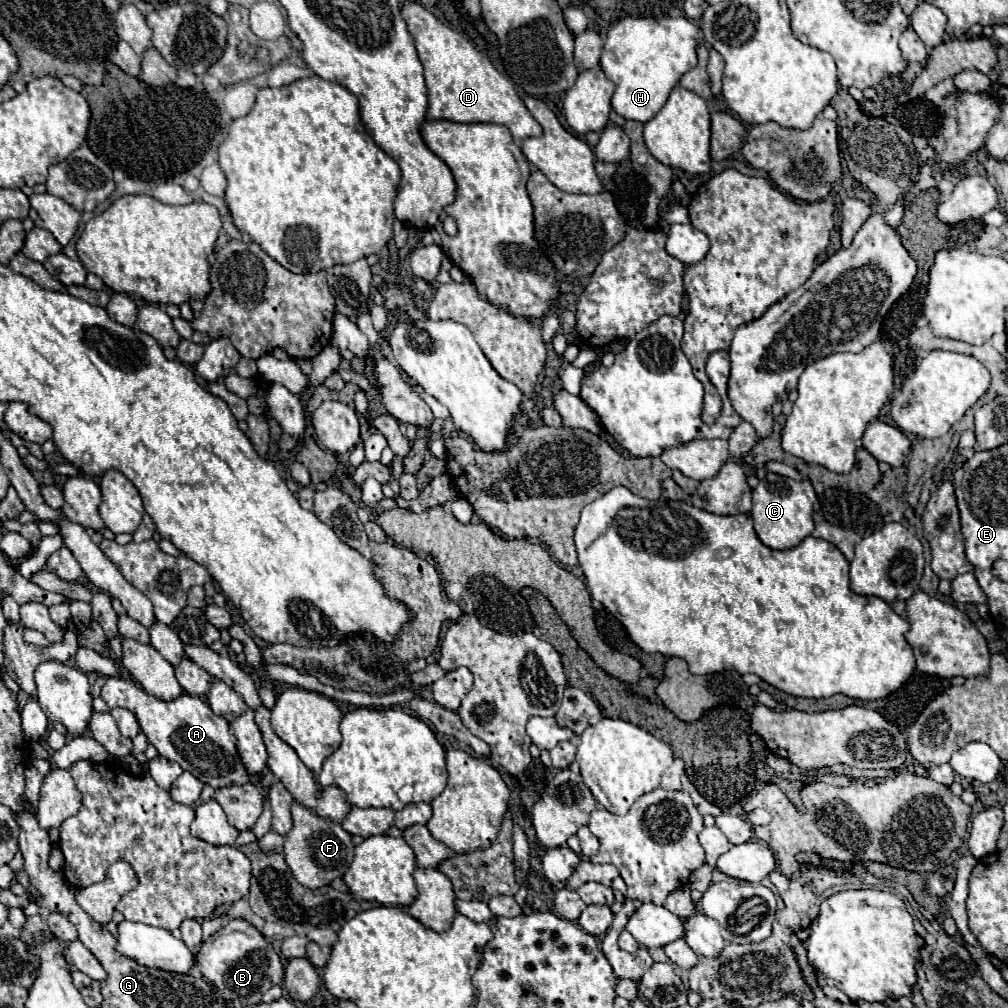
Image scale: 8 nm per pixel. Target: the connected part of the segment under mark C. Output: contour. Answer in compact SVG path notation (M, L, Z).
M768 472L766 478L760 480L760 484L752 492L750 514L752 514L754 530L758 538L774 550L786 550L786 548L798 546L806 536L812 534L815 528L813 506L817 498L809 480L792 480L792 478Z

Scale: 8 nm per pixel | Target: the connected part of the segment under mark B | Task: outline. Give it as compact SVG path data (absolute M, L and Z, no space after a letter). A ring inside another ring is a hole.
M230 920L216 934L212 934L198 952L198 970L226 996L226 1000L238 1000L240 1004L254 1006L262 994L272 986L282 984L282 962L272 944L246 920Z

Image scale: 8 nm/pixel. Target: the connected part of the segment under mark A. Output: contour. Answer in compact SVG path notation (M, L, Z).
M118 676L106 678L102 686L102 700L110 706L122 706L136 714L140 728L146 732L148 742L156 746L158 754L170 762L178 762L182 770L194 774L200 782L212 786L214 790L224 786L240 786L250 782L250 774L244 770L236 750L236 736L230 732L228 722L214 714L206 700L190 694L182 694L176 700L164 702L146 694L136 682L122 680Z

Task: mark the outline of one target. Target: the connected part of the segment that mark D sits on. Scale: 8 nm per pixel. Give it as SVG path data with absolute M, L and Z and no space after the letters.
M416 2L402 8L402 18L416 40L416 50L424 66L428 86L428 120L504 124L510 128L516 142L542 136L542 126L524 106L512 80L500 74L488 56L480 54L466 36L454 32L450 24L442 24L430 10Z

